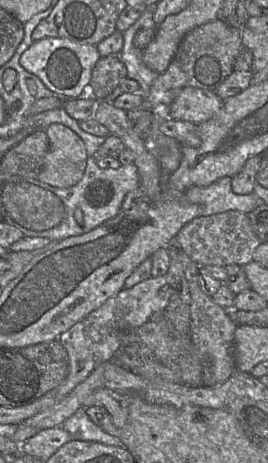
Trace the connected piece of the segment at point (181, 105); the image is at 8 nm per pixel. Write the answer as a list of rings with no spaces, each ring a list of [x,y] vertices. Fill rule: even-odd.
[[[185,87],[169,105],[169,118],[198,125],[216,115],[222,105],[215,92]]]

